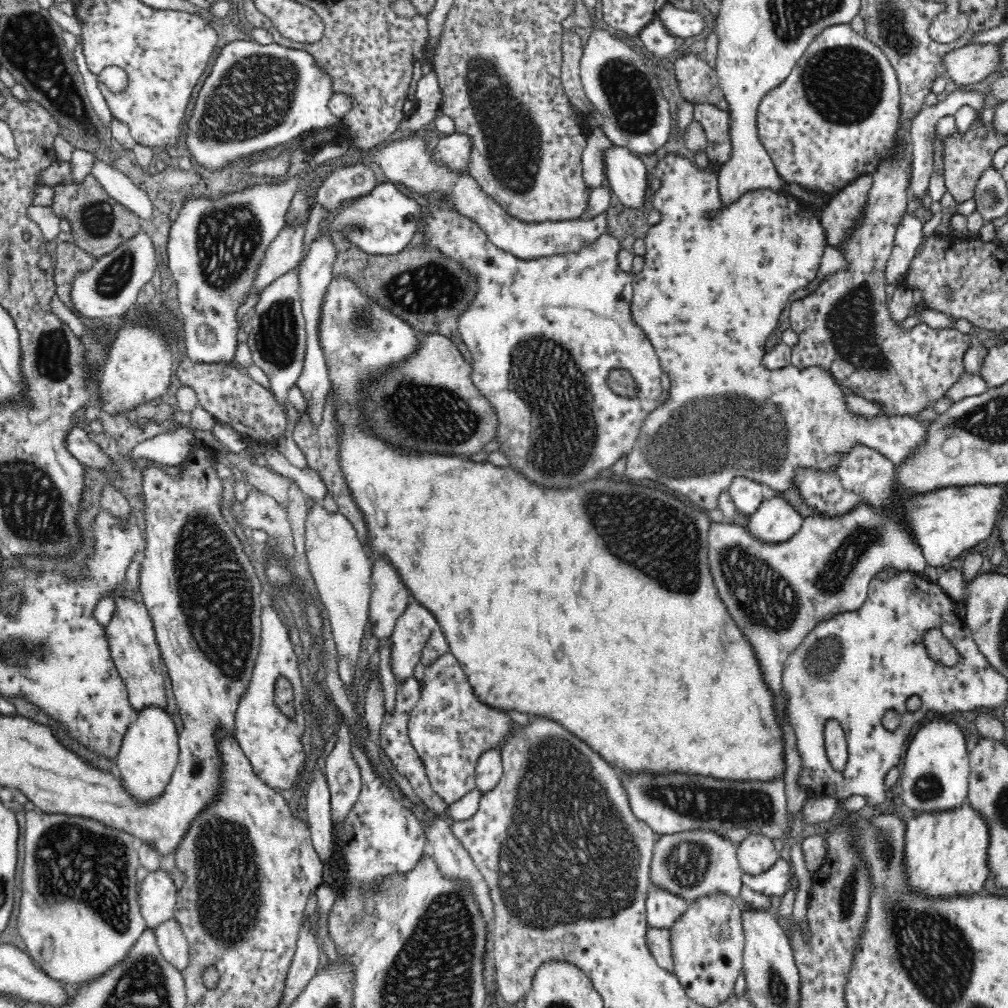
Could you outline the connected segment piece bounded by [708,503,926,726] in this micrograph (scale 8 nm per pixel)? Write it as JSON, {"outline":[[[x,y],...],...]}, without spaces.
{"outline":[[[864,503],[842,513],[840,517],[820,514],[804,517],[800,530],[790,540],[776,544],[758,542],[750,536],[746,527],[733,522],[711,521],[709,534],[708,560],[714,584],[732,620],[736,622],[736,626],[740,626],[740,630],[744,630],[744,636],[748,638],[750,646],[754,646],[756,659],[764,675],[764,683],[771,690],[776,703],[776,717],[780,726],[785,718],[782,701],[783,670],[794,648],[798,647],[819,623],[843,612],[858,610],[866,600],[871,579],[883,568],[922,572],[926,565],[919,546],[915,544],[912,533],[904,527],[904,523],[898,517]]]}

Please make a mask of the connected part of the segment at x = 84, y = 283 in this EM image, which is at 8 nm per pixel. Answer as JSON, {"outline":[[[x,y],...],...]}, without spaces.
{"outline":[[[146,229],[124,242],[111,253],[94,260],[90,270],[76,274],[70,287],[70,299],[79,316],[111,321],[124,316],[136,306],[140,288],[156,272],[156,252]]]}

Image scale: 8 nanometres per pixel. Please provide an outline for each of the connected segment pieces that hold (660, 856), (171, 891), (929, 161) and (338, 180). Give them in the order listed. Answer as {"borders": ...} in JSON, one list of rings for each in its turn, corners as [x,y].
{"borders":[[[[694,829],[662,835],[653,846],[649,876],[652,885],[658,885],[688,902],[712,893],[726,893],[738,899],[743,885],[742,875],[736,843],[716,831]]],[[[163,869],[150,871],[139,883],[138,894],[140,912],[148,929],[174,917],[178,891],[169,873]]],[[[960,87],[952,91],[945,100],[938,101],[937,104],[928,107],[925,106],[913,118],[908,134],[911,155],[911,180],[907,194],[916,199],[922,199],[926,194],[929,194],[929,182],[933,172],[933,143],[935,140],[935,130],[940,118],[954,115],[957,110],[964,105],[971,106],[976,112],[982,112],[984,106],[984,94],[979,91],[971,91],[967,88]]],[[[362,163],[337,167],[322,181],[317,191],[316,204],[326,208],[327,212],[334,212],[340,205],[371,194],[377,185],[374,172]]]]}

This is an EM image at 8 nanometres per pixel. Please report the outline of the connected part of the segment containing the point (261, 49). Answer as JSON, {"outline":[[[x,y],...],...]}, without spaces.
{"outline":[[[236,38],[219,49],[212,71],[206,78],[195,103],[191,119],[184,124],[181,148],[193,163],[205,170],[224,170],[230,164],[250,158],[280,144],[290,142],[306,131],[334,127],[342,123],[328,109],[334,89],[332,79],[320,69],[308,49],[292,49],[271,44],[262,45],[255,40]]]}

